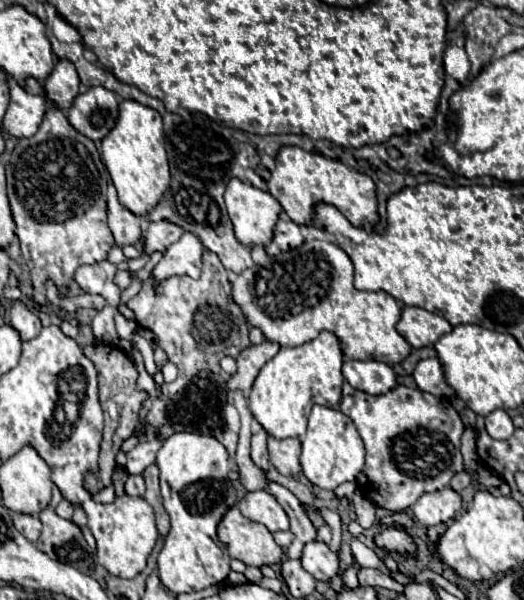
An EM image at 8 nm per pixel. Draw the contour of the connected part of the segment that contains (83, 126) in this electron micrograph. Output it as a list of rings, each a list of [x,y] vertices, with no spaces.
[[[89,88],[85,94],[79,94],[73,100],[71,108],[67,110],[67,118],[71,126],[87,138],[101,140],[115,126],[117,98],[105,88]]]

